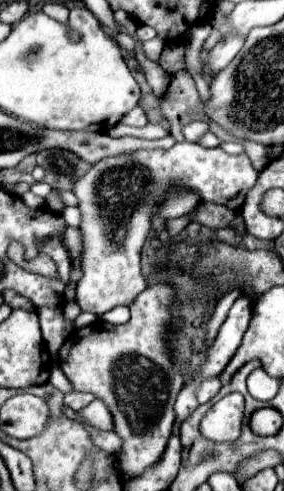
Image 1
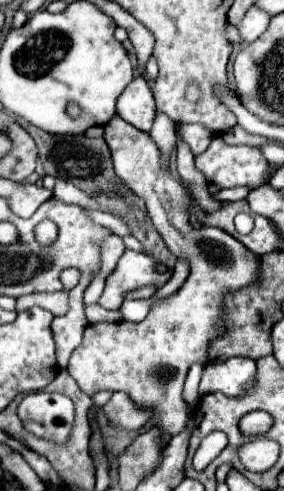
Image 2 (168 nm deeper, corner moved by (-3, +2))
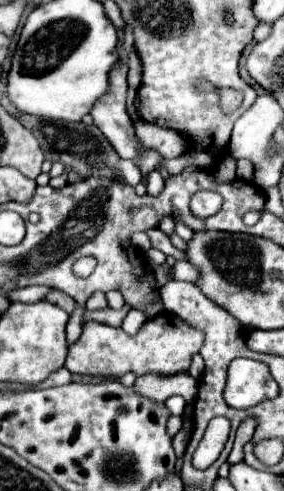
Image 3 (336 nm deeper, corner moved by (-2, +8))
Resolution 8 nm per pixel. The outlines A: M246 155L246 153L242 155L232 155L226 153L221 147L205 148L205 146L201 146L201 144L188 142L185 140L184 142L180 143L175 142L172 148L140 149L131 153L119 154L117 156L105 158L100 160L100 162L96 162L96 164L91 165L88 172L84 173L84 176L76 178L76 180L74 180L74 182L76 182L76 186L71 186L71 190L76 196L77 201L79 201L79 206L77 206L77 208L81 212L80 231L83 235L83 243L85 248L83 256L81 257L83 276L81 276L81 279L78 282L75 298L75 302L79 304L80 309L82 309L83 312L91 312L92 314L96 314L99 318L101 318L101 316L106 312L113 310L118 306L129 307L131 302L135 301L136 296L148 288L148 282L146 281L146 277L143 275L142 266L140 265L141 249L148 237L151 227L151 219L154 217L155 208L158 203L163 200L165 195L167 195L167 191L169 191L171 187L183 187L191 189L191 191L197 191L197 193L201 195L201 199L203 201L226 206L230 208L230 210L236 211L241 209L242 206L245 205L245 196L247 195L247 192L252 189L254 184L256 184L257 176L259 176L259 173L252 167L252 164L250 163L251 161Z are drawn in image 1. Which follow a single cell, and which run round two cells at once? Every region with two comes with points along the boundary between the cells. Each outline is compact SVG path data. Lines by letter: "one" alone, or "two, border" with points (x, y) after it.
A: one

